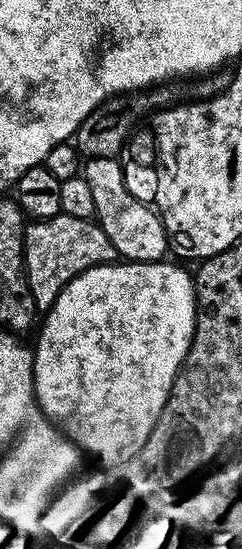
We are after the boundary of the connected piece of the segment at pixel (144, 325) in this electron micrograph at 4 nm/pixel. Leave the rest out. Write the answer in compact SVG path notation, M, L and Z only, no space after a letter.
M116 261L106 263L100 267L89 269L69 285L53 301L51 310L42 316L43 328L39 331L39 340L33 343L33 354L35 357L35 396L39 402L39 407L46 413L48 419L63 432L67 438L75 442L79 450L88 456L96 455L102 466L122 468L149 441L149 433L153 433L153 425L157 417L161 417L161 409L167 400L167 394L171 392L173 381L177 377L180 365L187 356L187 350L191 348L191 338L195 332L195 284L193 282L192 272L186 271L178 262L167 263L160 261L157 263L133 263L130 261Z

